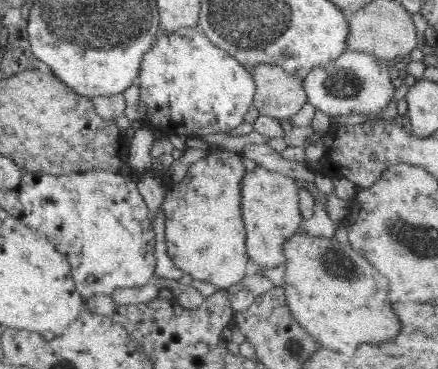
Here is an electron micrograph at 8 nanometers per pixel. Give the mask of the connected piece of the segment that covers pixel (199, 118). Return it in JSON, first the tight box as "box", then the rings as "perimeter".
{"box":[136,26,256,137],"perimeter":[[[198,26],[161,31],[140,65],[136,82],[141,87],[138,112],[149,127],[164,128],[171,134],[185,134],[186,137],[224,133],[243,124],[243,117],[253,105],[256,85],[251,70],[237,62],[231,54],[226,54],[225,50],[214,46]]]}

